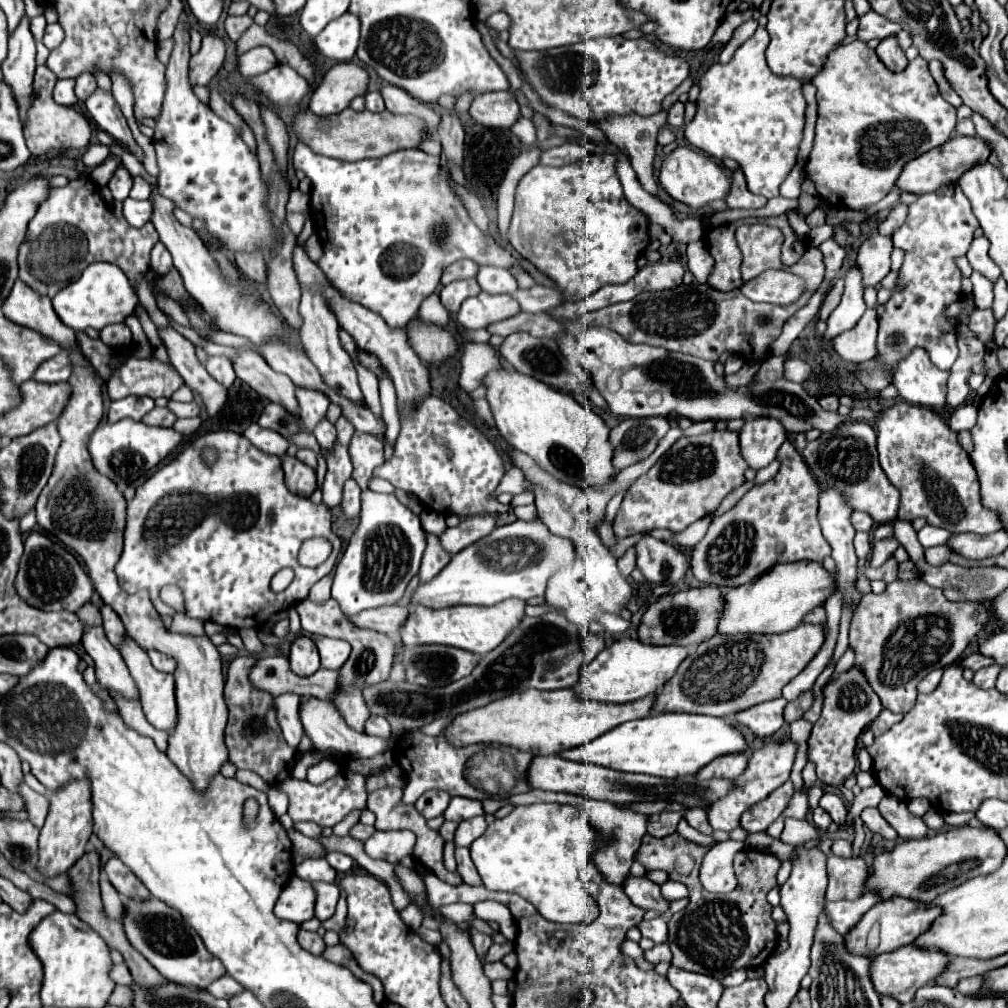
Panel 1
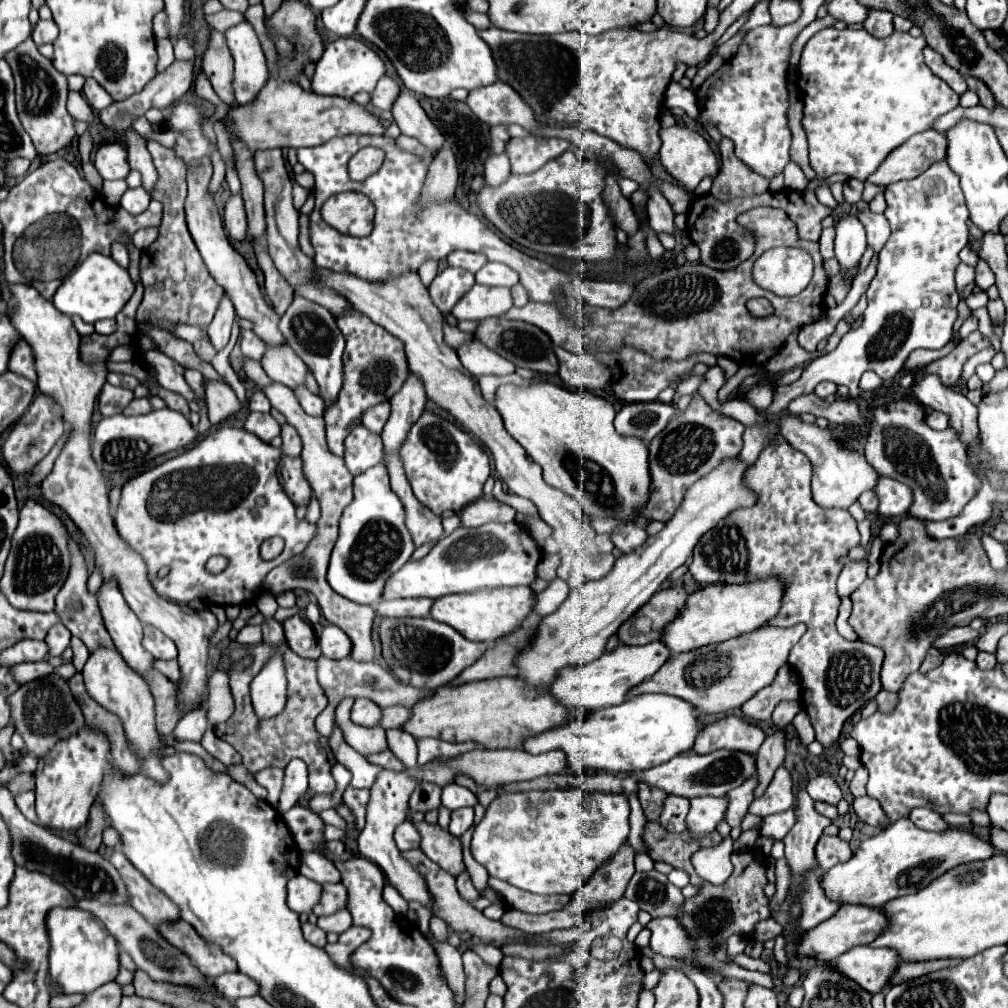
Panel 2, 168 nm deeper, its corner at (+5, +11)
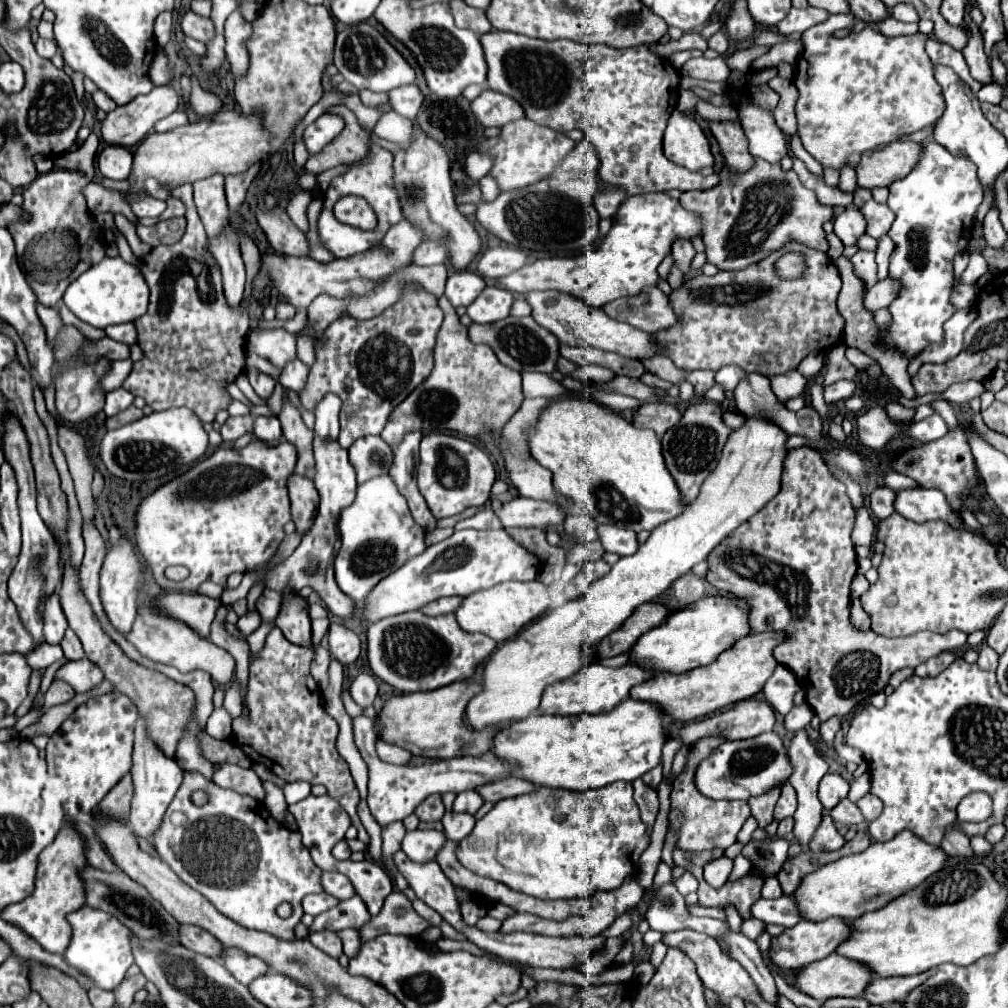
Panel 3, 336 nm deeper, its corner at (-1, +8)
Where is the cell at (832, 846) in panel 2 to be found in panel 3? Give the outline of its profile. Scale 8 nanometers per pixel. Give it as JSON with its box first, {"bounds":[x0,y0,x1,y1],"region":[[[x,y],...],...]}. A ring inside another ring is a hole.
{"bounds":[809,811,845,851],"region":[[[823,811],[823,819],[809,843],[811,851],[837,851],[839,847],[843,847],[845,839],[839,835],[831,815],[827,811]]]}

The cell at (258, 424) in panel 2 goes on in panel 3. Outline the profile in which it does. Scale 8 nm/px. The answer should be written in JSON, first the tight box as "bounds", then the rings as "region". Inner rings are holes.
{"bounds":[253,417,281,441],"region":[[[257,417],[253,433],[263,441],[277,441],[281,439],[281,423],[277,417]]]}

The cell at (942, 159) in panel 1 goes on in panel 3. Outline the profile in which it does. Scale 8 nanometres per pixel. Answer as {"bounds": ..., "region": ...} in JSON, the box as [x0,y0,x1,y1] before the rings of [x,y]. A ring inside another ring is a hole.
{"bounds":[855,141,919,189],"region":[[[893,141],[879,145],[873,151],[865,151],[855,167],[857,185],[865,189],[887,187],[895,179],[901,179],[911,171],[919,159],[919,143]]]}

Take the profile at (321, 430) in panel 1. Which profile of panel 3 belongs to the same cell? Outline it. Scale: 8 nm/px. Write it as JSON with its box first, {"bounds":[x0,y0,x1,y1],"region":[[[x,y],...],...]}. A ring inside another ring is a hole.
{"bounds":[279,359,309,391],"region":[[[293,359],[287,363],[287,367],[283,369],[279,381],[283,387],[289,387],[293,391],[301,391],[305,387],[307,381],[307,373],[309,373],[309,365],[305,365],[301,359]]]}

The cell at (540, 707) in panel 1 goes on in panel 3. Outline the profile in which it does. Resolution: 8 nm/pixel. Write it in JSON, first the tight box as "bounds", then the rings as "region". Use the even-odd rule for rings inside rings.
{"bounds":[377,681,495,759],"region":[[[457,681],[447,687],[423,693],[401,693],[391,695],[381,711],[377,713],[377,721],[381,725],[377,733],[377,741],[395,743],[413,755],[433,757],[433,759],[449,759],[463,755],[485,755],[491,751],[491,741],[495,737],[495,729],[471,731],[463,723],[463,711],[469,699],[479,693],[479,683],[473,681]]]}

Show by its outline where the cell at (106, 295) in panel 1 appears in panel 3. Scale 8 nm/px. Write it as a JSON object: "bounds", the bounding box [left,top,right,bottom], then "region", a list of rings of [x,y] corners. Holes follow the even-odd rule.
{"bounds":[63,257,149,329],"region":[[[103,257],[97,265],[77,277],[63,295],[63,303],[85,323],[105,329],[109,325],[129,323],[145,315],[149,303],[149,287],[137,265],[123,261],[121,257]]]}

